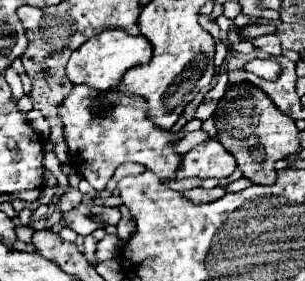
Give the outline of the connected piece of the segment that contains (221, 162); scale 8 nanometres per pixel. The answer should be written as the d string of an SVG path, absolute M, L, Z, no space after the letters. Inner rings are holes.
M206 139L204 143L192 147L180 161L180 167L176 171L178 179L184 177L230 177L236 169L234 157L222 147L220 141Z

